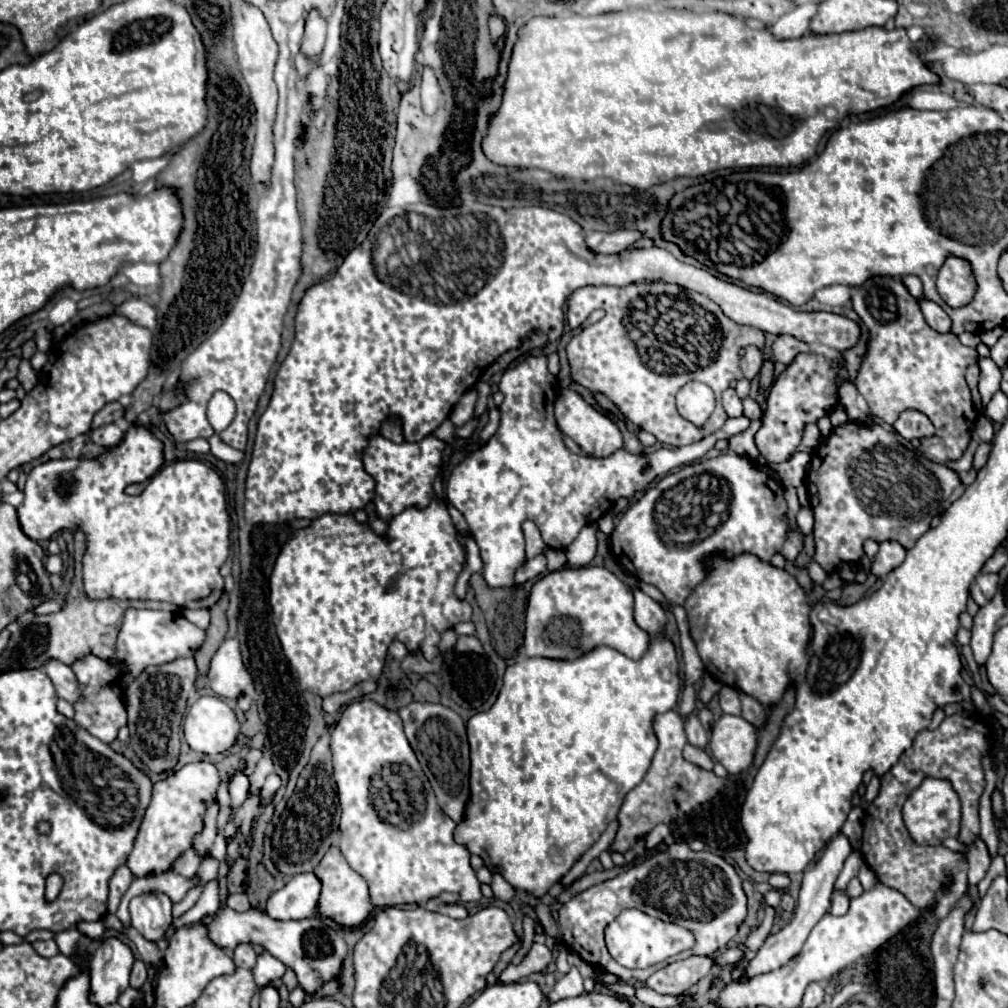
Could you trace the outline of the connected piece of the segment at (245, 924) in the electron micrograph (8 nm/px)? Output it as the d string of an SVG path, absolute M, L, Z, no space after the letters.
M222 830L215 839L211 848L211 856L217 858L219 866L219 913L213 919L213 923L207 927L211 941L221 949L235 949L239 943L257 943L267 953L277 957L285 967L293 969L297 975L299 985L305 989L305 993L311 997L315 989L319 989L319 981L331 981L331 977L339 977L343 971L343 961L347 957L347 943L343 937L325 925L319 919L299 919L299 921L275 921L267 917L259 909L249 909L247 913L237 913L227 907L227 865L225 862L226 841Z

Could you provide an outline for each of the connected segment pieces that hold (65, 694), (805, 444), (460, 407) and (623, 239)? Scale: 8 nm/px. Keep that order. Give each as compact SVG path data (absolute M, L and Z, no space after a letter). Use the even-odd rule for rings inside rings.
M49 661L45 665L45 673L49 675L49 679L53 681L55 689L57 689L57 695L69 703L75 703L79 701L81 693L79 693L79 685L77 685L77 677L73 673L71 667L59 663L59 661Z
M815 423L807 425L807 427L805 427L803 441L801 441L799 449L801 449L801 451L813 451L813 449L817 449L817 447L819 447L819 437L821 437L821 433L819 433L819 427L817 427Z
M469 389L463 393L463 397L457 401L457 405L451 411L451 421L455 427L463 427L473 417L473 407L477 401L477 389Z
M619 229L613 233L583 235L583 241L587 241L587 249L591 249L593 253L599 253L599 255L621 253L623 249L627 249L637 239L641 239L641 235L637 231L627 231L627 229Z

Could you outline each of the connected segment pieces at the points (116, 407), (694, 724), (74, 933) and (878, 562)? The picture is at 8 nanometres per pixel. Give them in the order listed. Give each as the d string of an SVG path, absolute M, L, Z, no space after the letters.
M107 403L95 417L93 417L93 427L91 429L97 429L101 425L107 425L107 423L113 423L113 421L119 421L123 419L123 411L125 407L121 403Z
M697 711L687 715L687 719L685 719L685 733L687 733L689 743L693 743L693 745L697 745L701 749L707 745L707 731L703 729L703 725L699 721Z
M69 929L69 931L61 931L55 935L55 941L61 949L63 955L75 955L77 951L77 941L79 941L81 933L77 929Z
M883 541L879 545L877 559L871 565L871 573L877 577L887 575L887 573L891 573L891 569L899 567L903 563L903 559L905 559L905 549L897 541Z

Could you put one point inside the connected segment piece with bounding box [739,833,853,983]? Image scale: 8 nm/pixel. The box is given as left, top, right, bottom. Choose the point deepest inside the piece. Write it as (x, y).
(814, 899)

